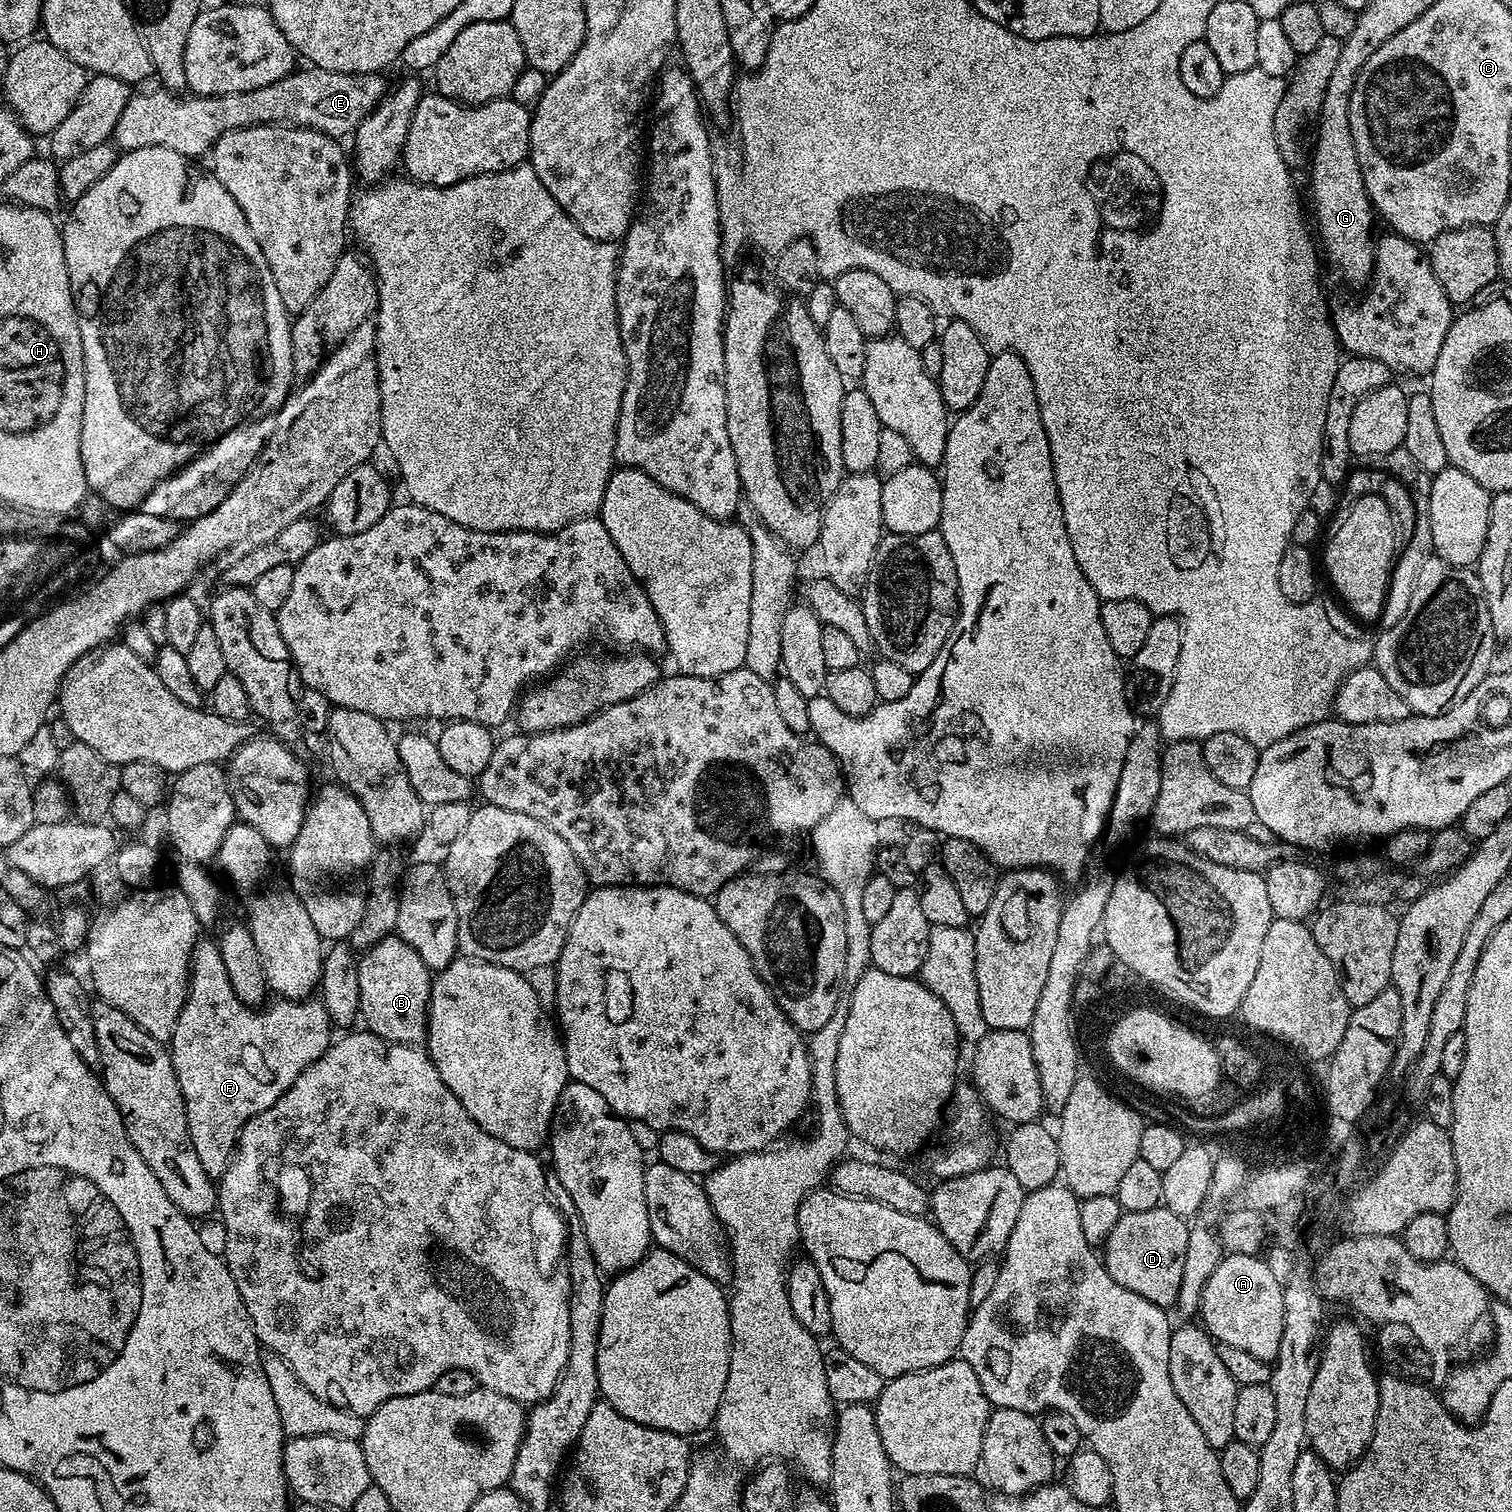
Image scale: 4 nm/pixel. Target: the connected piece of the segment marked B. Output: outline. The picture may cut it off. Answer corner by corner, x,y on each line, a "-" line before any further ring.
393,934
367,949
358,960
360,1020
369,1032
390,1044
420,1046
428,1038
428,1003
432,997
433,973
418,958
418,952

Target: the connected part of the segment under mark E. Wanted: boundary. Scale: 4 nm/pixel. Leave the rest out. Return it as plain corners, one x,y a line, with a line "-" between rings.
304,66
278,82
270,82
270,86
258,86
258,90
246,90
238,94
197,96
173,94
163,90
144,92
141,96
132,94
126,102
126,110
122,110
122,118
118,118
118,126
114,126
112,140
117,149
124,152
133,152
139,148
169,148
189,158
200,158
196,156
207,157
211,153
212,145
218,142
218,138
222,138
222,134
259,124
287,124
297,128
313,128
327,136
348,138
389,94
390,84
388,86
384,78
378,72
335,72

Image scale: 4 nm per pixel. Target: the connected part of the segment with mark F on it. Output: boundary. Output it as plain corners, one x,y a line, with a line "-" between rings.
197,939
196,949
192,951
192,971
188,978
188,997
184,1000
182,1014
174,1028
174,1034
170,1041
170,1051
174,1074
178,1078
178,1086
182,1090
182,1098
186,1106
186,1122
190,1130
190,1142
194,1142
198,1162
202,1162
202,1170
206,1170
208,1176
219,1178
223,1176
225,1170
228,1169
228,1164
232,1161
236,1151
236,1143
240,1140
240,1132
246,1126
246,1122
250,1122
250,1118
262,1114
262,1110
270,1110
270,1106
274,1106
274,1102
278,1102
278,1098
282,1098
282,1094
286,1094
286,1090
290,1090
290,1086
294,1086
294,1078
298,1078
298,1074
302,1074
302,1070
306,1070
306,1066
310,1066
310,1062
322,1058
322,1054
334,1039
334,1025
324,1009
323,1003
316,998
306,1000
280,998
275,1001
277,1004
269,1003
261,1008
246,1006
238,1000
238,994
234,994
234,986
230,986
230,974
226,974
226,962
222,962
219,943
215,939
204,939

